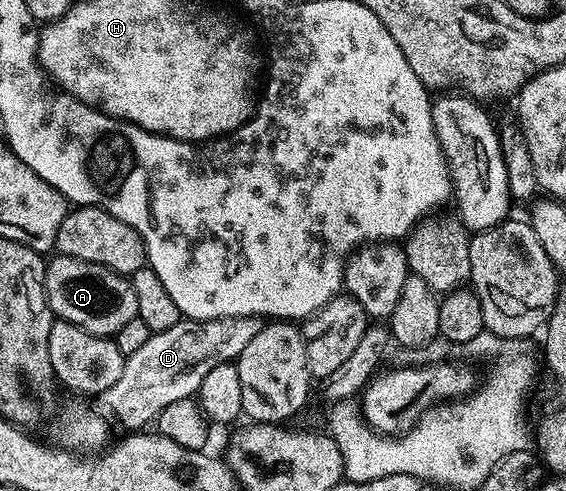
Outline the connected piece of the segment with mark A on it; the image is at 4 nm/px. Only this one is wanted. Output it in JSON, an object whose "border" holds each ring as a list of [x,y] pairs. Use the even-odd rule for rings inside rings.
{"border":[[[60,254],[54,257],[45,266],[45,298],[56,319],[71,322],[87,330],[87,334],[113,338],[126,322],[137,316],[135,290],[130,277],[120,276],[95,262],[83,262]]]}

